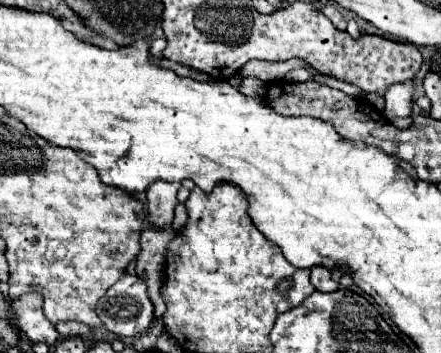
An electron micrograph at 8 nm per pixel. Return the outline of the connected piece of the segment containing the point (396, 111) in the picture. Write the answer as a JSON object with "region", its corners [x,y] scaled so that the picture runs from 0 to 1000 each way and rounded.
{"region":[[[941,227],[887,244],[887,249],[868,266],[868,278],[873,278],[868,326],[873,326],[880,340],[932,329],[932,312],[937,312],[937,289],[932,289],[937,261],[941,261]]]}

